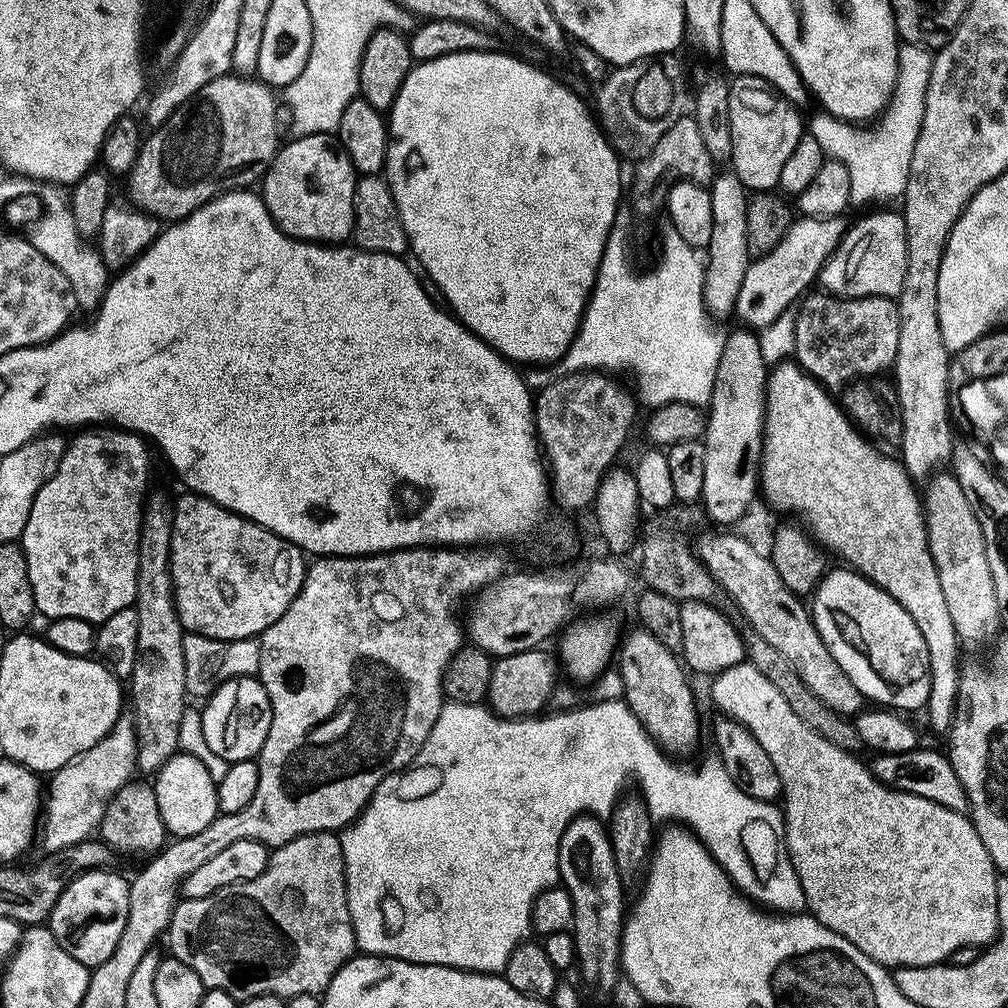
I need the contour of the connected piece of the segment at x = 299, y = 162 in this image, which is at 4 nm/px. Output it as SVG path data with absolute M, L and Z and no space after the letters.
M335 135L326 136L301 136L291 141L293 144L285 143L277 154L276 160L268 169L267 176L262 181L262 199L265 206L270 210L270 214L274 218L274 222L284 231L287 236L292 236L296 240L306 240L309 244L322 244L325 246L340 246L345 242L353 239L356 231L356 186L358 183L358 173L356 167L350 162L350 158L346 154L346 150L340 144L339 139Z

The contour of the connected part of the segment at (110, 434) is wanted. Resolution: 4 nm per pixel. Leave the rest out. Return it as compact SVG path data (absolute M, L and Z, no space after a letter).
M84 430L79 433L80 436L76 441L68 444L68 453L64 455L62 466L58 466L58 474L54 474L54 478L50 478L50 482L46 482L46 486L42 486L42 490L38 494L38 498L34 500L34 510L30 510L30 522L26 522L26 530L24 531L24 539L22 547L26 554L26 562L30 570L30 586L34 586L34 598L36 599L36 610L41 617L45 616L45 621L61 620L62 618L82 618L86 622L90 622L93 626L105 624L110 618L114 618L114 614L122 614L122 610L133 607L136 603L136 595L138 594L138 578L140 577L140 532L144 529L144 510L150 499L150 491L148 487L152 484L152 456L148 453L150 449L149 441L144 437L136 435L134 432L125 432L123 430Z

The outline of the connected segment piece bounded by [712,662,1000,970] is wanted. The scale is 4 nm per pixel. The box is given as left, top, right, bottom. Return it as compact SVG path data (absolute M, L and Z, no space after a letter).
M750 662L739 664L719 673L712 684L712 700L721 708L723 715L729 720L737 720L743 728L748 728L750 734L770 754L770 762L774 762L774 770L778 770L778 778L784 787L783 801L788 802L786 806L786 819L783 821L782 836L786 841L788 856L792 860L794 870L798 874L798 882L804 891L804 897L808 903L807 911L822 926L834 930L846 942L858 946L866 958L878 962L889 970L902 968L932 968L935 964L951 961L952 956L963 948L980 948L993 943L1000 936L1000 915L998 914L998 871L992 861L982 838L976 833L973 822L967 815L960 815L954 810L946 809L944 806L936 805L926 798L916 797L914 794L900 792L898 789L888 787L878 780L871 767L859 760L859 755L846 751L844 748L834 746L826 738L822 738L794 710L790 710L790 702L782 698L778 686L770 682Z

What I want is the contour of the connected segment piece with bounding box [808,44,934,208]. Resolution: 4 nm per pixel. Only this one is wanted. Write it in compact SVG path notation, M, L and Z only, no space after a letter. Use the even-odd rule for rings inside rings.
M904 44L900 49L900 77L896 83L896 93L892 102L879 117L875 126L868 126L859 136L859 131L850 131L850 126L843 120L836 120L828 113L820 112L809 121L808 132L824 147L825 153L833 161L848 169L851 186L849 201L858 208L866 208L878 200L901 199L908 191L909 178L912 173L914 150L918 146L920 131L924 126L926 94L932 77L934 56L929 49L916 48L913 44ZM848 132L852 132L848 136ZM864 192L864 200L860 200Z

